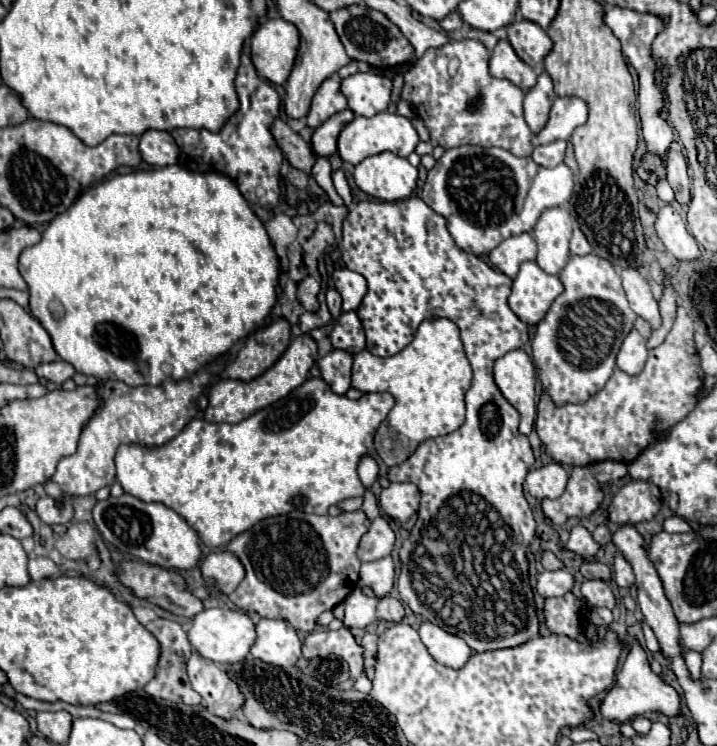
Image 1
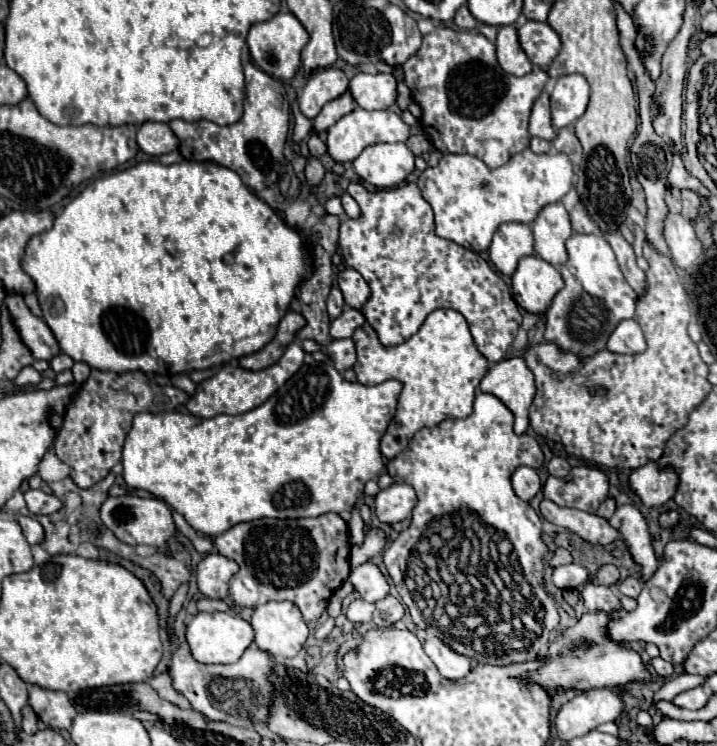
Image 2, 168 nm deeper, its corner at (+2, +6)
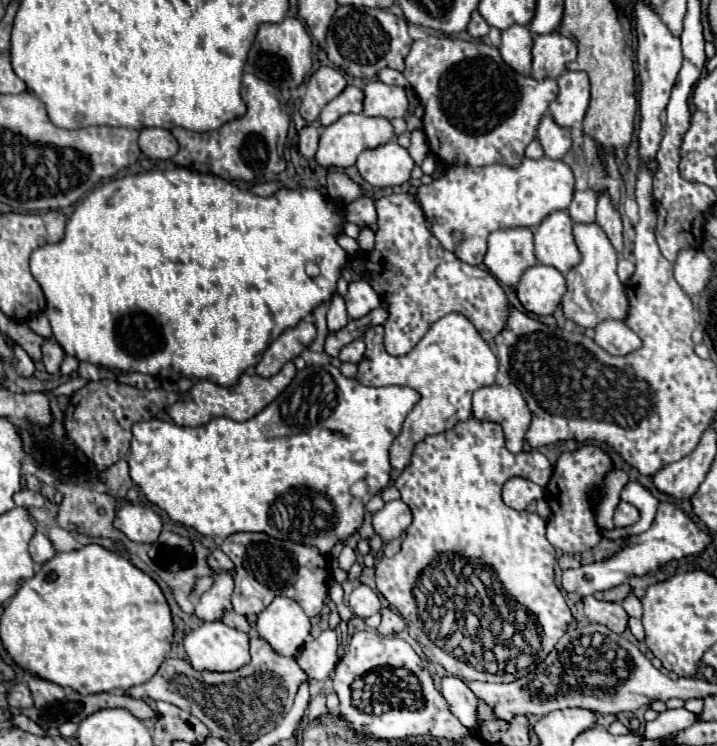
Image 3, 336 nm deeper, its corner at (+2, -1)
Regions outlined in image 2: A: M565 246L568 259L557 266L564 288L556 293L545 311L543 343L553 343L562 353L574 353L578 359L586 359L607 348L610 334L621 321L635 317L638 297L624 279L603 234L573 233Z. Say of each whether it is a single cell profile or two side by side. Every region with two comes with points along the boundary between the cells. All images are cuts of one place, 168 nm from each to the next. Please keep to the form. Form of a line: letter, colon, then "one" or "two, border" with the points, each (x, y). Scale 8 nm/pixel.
A: one

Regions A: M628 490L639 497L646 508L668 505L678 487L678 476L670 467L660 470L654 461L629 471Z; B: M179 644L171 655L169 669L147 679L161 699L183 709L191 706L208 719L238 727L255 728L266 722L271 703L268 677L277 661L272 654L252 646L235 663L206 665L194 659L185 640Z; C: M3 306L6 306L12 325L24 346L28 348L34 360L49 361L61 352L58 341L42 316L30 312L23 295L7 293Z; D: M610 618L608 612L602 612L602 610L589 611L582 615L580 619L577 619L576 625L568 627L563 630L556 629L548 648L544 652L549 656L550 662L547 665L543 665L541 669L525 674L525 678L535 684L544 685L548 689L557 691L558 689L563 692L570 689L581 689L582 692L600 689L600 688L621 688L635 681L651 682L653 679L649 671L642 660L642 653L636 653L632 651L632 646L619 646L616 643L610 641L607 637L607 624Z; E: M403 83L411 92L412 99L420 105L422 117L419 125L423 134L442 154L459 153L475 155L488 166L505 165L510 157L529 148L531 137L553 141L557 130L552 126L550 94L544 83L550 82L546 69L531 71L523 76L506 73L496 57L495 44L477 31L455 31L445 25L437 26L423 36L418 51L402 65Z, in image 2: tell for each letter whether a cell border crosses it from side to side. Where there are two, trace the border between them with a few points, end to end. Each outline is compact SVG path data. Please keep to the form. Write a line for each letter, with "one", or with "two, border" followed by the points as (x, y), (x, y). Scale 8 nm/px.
A: one
B: two, border (168, 669), (172, 685), (190, 705)
C: one
D: one
E: two, border (546, 89), (537, 96), (531, 105), (527, 127), (531, 136)

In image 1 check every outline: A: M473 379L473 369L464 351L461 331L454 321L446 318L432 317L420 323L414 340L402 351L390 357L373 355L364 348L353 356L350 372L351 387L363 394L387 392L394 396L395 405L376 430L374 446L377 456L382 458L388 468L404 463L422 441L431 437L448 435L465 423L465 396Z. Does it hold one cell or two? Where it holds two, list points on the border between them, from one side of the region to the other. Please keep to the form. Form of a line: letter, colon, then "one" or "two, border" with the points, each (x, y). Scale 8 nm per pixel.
A: one

